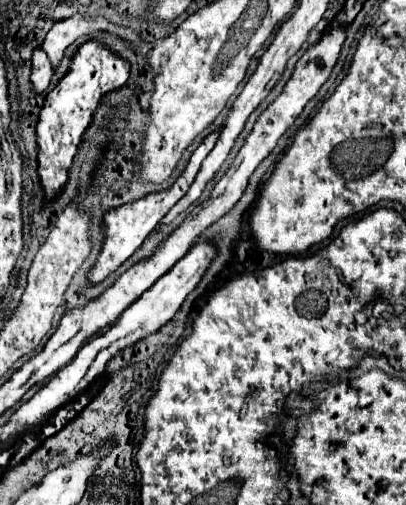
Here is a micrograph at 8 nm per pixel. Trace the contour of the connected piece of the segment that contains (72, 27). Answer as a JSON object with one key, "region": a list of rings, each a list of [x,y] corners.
{"region":[[[71,16],[63,22],[55,22],[53,28],[47,32],[45,40],[43,40],[43,52],[47,54],[47,58],[51,60],[51,66],[53,70],[59,68],[61,60],[63,60],[63,54],[65,50],[81,36],[89,36],[89,38],[95,38],[97,32],[115,32],[117,26],[107,22],[105,18],[85,18],[85,16]]]}

